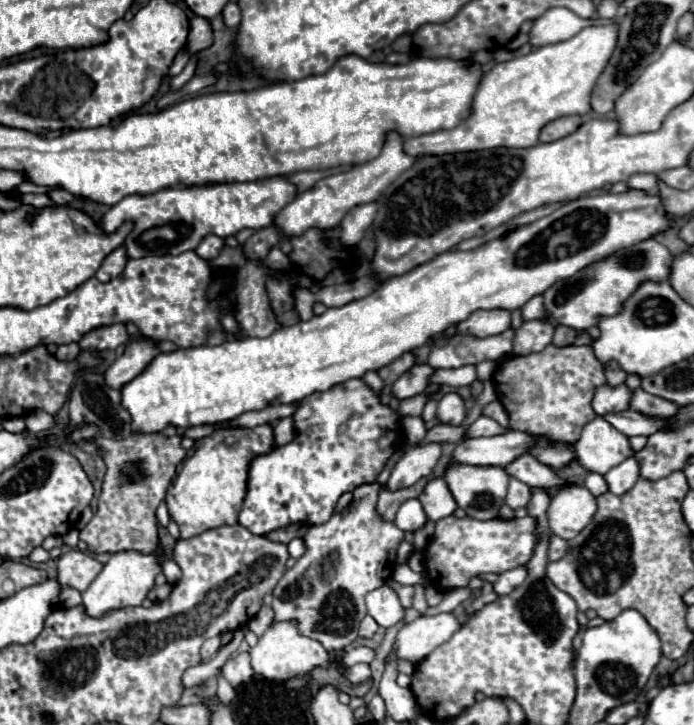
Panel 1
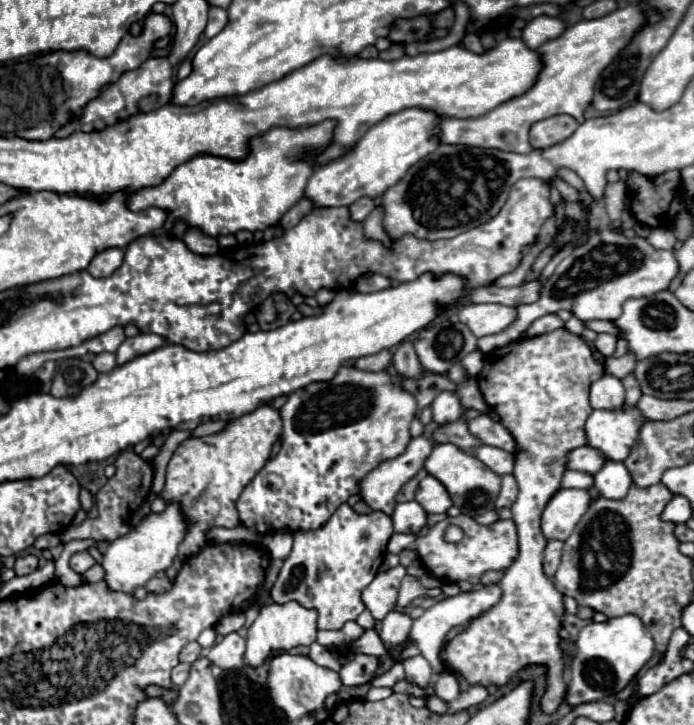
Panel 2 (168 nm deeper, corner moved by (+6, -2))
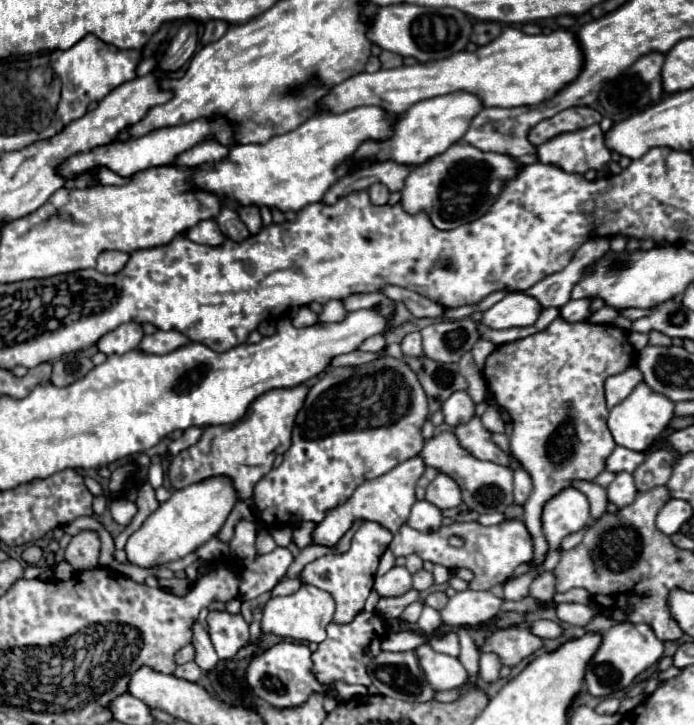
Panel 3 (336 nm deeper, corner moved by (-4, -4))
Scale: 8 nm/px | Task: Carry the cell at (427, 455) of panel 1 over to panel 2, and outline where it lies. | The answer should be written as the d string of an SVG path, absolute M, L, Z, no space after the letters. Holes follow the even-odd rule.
M415 437L409 441L405 453L395 459L383 461L377 469L373 469L359 485L367 505L391 515L395 507L395 495L411 477L415 477L423 469L425 457L429 457L431 451L431 439Z

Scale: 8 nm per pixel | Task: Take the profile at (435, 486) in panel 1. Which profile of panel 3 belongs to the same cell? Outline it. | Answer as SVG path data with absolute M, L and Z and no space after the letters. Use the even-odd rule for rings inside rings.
M439 473L429 483L425 499L429 503L437 505L439 509L451 509L451 507L459 507L461 505L461 491L459 491L459 485L449 475Z

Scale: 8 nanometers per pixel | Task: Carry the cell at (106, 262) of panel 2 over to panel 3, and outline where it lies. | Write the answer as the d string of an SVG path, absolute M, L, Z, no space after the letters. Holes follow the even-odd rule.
M103 251L99 257L97 257L97 271L101 273L119 273L125 263L127 263L129 255L127 253L121 253L121 251Z

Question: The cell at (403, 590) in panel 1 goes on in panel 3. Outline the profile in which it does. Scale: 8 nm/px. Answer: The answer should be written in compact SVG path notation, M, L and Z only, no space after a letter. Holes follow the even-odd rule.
M421 569L421 571L417 571L417 573L413 575L413 589L417 589L417 591L427 591L431 585L433 585L433 575L431 575L429 571Z

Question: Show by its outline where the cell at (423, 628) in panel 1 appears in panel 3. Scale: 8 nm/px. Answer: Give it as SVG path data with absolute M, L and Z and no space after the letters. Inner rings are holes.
M459 591L449 599L447 607L441 611L443 623L449 627L461 625L481 625L497 615L501 599L491 591Z

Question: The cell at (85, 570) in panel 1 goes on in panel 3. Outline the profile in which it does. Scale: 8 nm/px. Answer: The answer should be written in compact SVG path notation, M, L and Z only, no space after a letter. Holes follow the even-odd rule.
M79 531L69 547L65 549L65 559L75 571L87 571L99 565L99 535L97 531Z

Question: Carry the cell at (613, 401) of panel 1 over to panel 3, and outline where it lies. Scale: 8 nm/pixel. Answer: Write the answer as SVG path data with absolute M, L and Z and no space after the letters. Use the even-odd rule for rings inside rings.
M629 367L623 373L611 375L605 381L605 395L607 395L607 407L615 407L619 405L639 383L643 381L643 375L637 367Z

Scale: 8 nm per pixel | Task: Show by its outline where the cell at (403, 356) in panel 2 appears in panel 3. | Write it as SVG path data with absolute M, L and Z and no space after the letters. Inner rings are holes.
M413 331L413 333L405 335L403 341L401 341L401 349L403 349L405 355L421 357L423 355L423 349L421 349L421 335L419 335L419 331Z

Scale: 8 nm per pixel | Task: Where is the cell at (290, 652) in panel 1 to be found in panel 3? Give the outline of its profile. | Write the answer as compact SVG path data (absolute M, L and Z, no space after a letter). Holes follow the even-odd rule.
M301 585L297 593L285 597L271 597L267 601L261 619L261 631L279 637L291 637L297 641L321 643L325 639L325 627L333 619L333 613L335 613L335 601L327 591L319 591L317 587L311 585Z

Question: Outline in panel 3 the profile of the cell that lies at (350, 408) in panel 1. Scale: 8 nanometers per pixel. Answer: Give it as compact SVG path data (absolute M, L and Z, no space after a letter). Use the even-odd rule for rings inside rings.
M383 355L371 363L357 367L335 367L317 381L305 399L293 427L293 443L283 455L283 463L271 469L253 491L253 501L259 511L259 521L265 527L299 525L303 521L319 523L325 511L345 503L353 491L367 479L385 475L395 465L415 457L423 449L421 427L429 415L425 391L411 367L405 361Z

